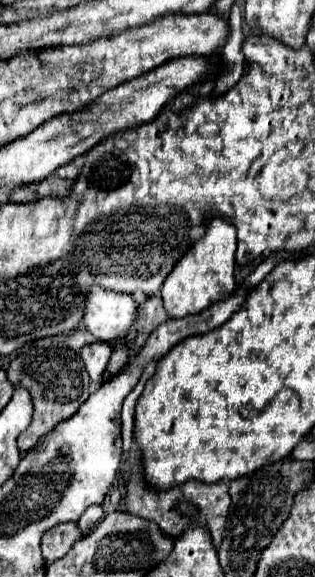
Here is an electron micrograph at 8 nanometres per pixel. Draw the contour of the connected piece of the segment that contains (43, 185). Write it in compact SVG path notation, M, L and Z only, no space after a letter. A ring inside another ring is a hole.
M50 176L48 180L40 182L40 198L64 198L70 194L72 180L60 180L58 176Z

